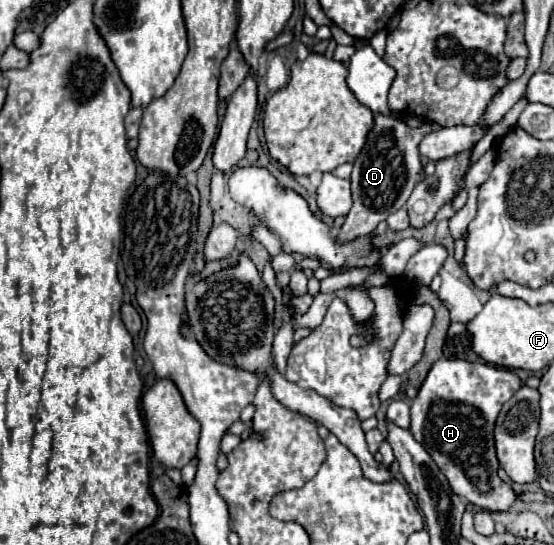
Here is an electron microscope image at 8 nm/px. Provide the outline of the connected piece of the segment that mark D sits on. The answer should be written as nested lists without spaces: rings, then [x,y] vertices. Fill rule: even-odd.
[[[375,112],[373,114],[373,128],[367,134],[367,142],[363,150],[359,152],[357,160],[353,162],[353,174],[351,174],[351,196],[353,196],[353,208],[345,216],[345,224],[339,228],[335,240],[337,244],[353,242],[359,236],[365,236],[377,228],[381,220],[385,220],[391,212],[399,210],[405,202],[415,184],[419,182],[421,172],[421,154],[419,154],[419,142],[423,134],[435,130],[437,124],[425,124],[421,128],[409,128],[405,122]]]

